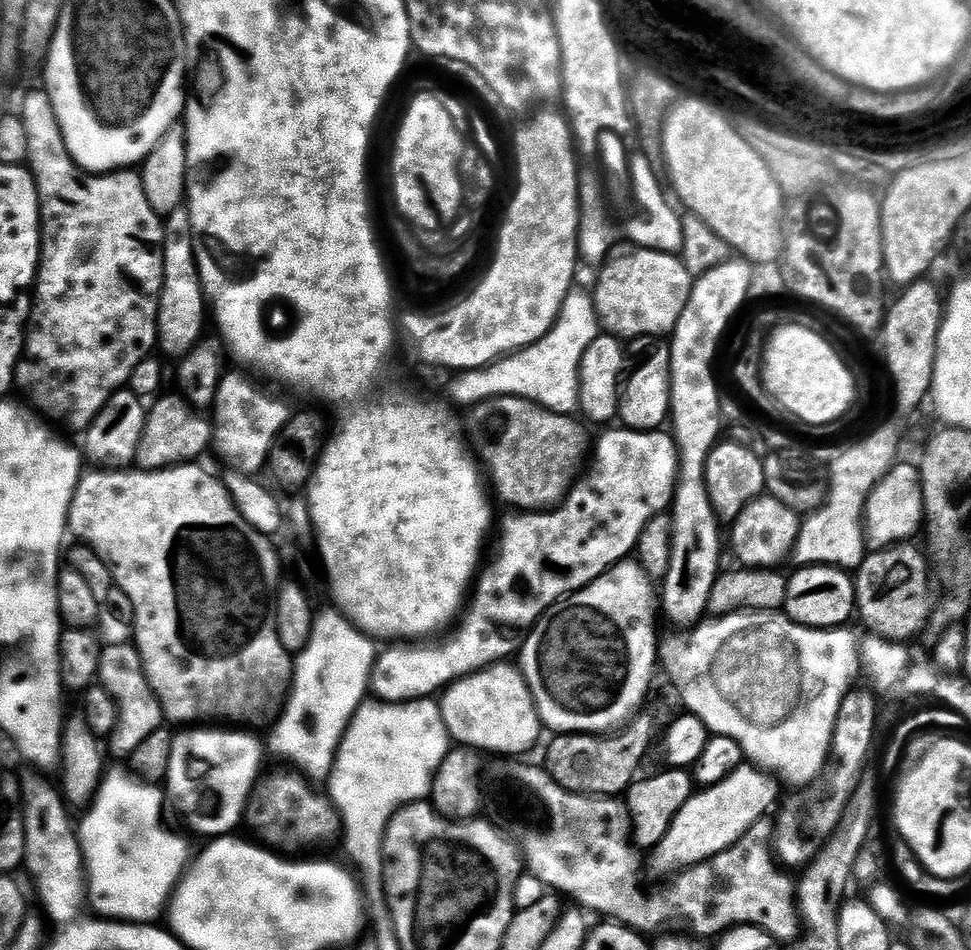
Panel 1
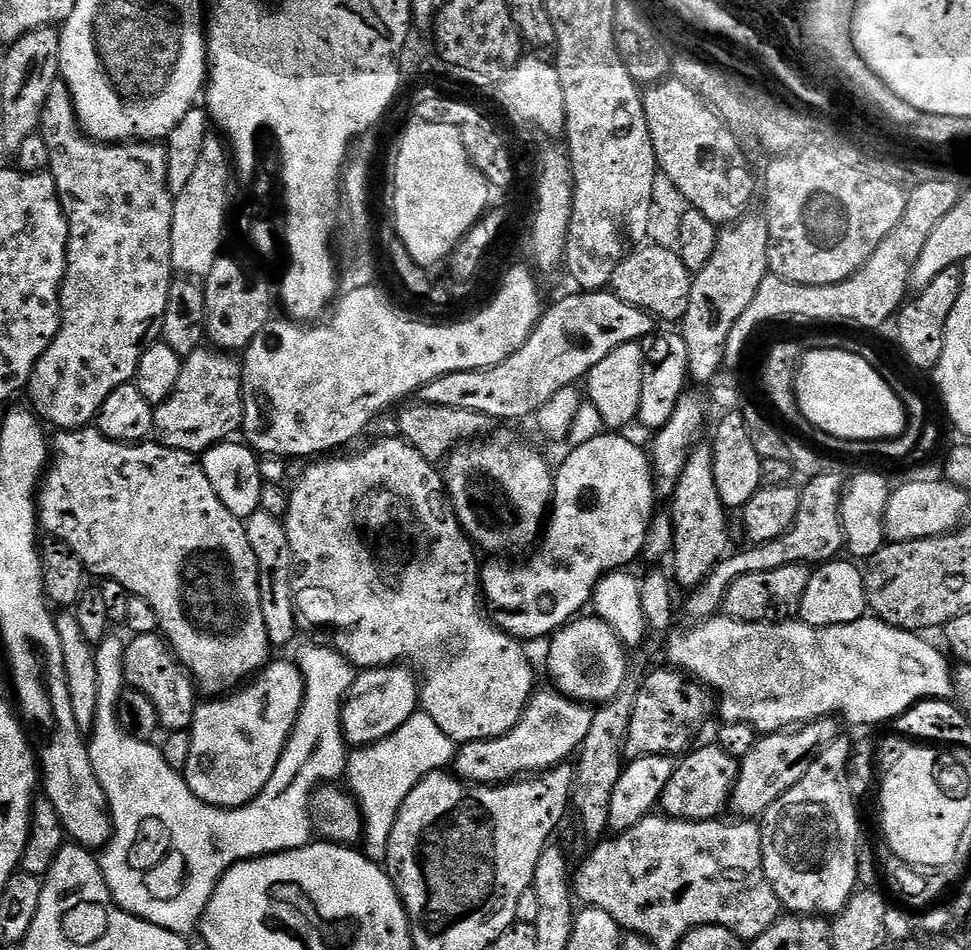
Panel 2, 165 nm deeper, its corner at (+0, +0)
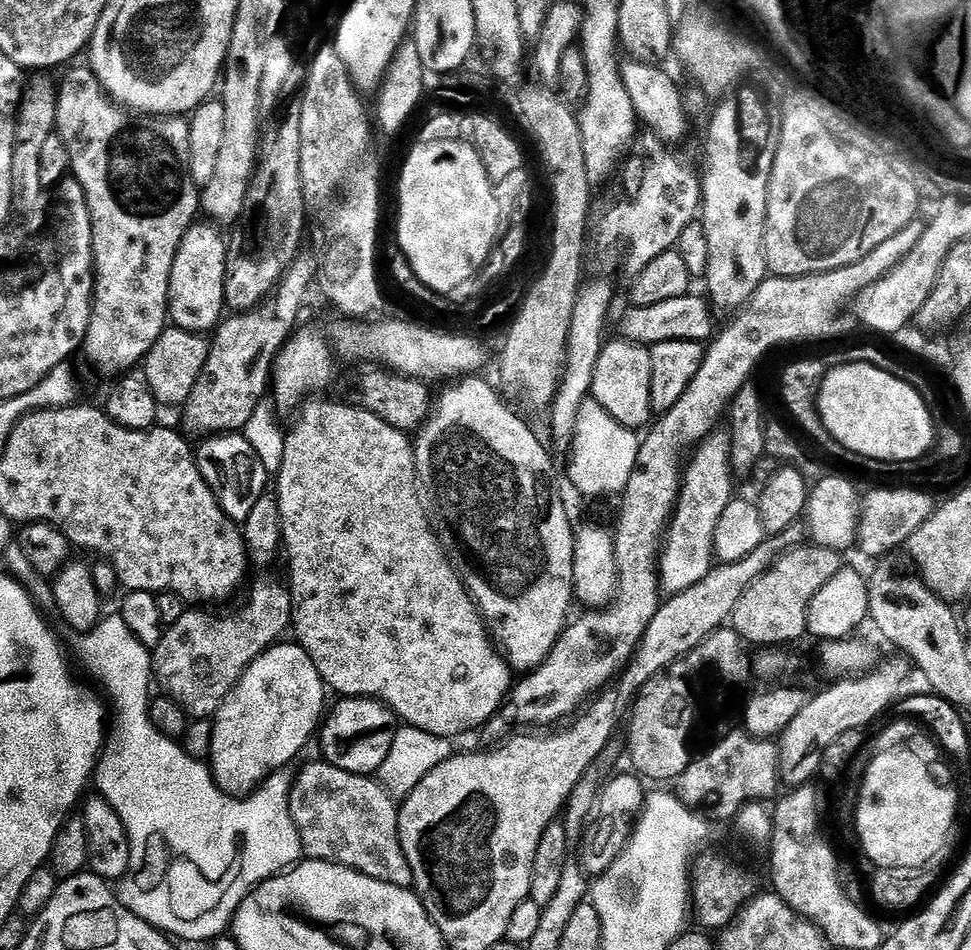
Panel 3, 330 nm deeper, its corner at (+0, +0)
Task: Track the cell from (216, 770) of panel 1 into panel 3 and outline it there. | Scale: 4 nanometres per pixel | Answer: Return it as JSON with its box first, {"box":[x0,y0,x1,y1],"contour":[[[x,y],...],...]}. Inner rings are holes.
{"box":[210,642,326,797],"contour":[[[277,642],[260,655],[253,664],[244,672],[244,677],[236,684],[236,688],[226,698],[226,702],[216,712],[214,717],[214,742],[212,743],[212,755],[210,757],[210,767],[212,775],[216,777],[216,785],[228,793],[230,796],[245,797],[249,795],[257,786],[264,783],[269,776],[279,773],[283,764],[288,764],[304,747],[308,744],[308,739],[317,735],[318,729],[322,724],[322,717],[326,712],[326,704],[324,708],[324,692],[326,693],[326,685],[322,677],[318,674],[318,670],[314,666],[314,662],[310,662],[310,654],[306,654],[306,650],[301,648],[295,642]]]}

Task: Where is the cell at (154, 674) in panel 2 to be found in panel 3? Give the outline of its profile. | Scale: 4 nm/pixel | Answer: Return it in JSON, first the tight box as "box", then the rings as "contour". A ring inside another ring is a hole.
{"box":[151,576,294,720],"contour":[[[260,576],[248,588],[248,597],[240,604],[240,612],[203,612],[203,607],[189,607],[178,618],[178,622],[167,625],[162,642],[151,649],[152,674],[159,691],[169,696],[192,720],[206,720],[215,717],[226,698],[244,677],[244,672],[264,652],[281,639],[284,631],[292,628],[294,601],[283,579],[275,580],[272,576]]]}

